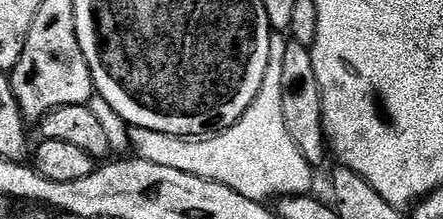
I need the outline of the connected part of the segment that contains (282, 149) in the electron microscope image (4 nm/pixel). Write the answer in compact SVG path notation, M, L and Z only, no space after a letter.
M273 34L268 67L263 75L259 94L231 128L200 139L188 139L151 131L150 128L130 128L129 141L134 156L162 164L200 178L223 183L247 199L266 202L269 198L295 197L308 194L313 185L314 166L307 163L293 138L287 132L283 116L282 72L286 38Z

